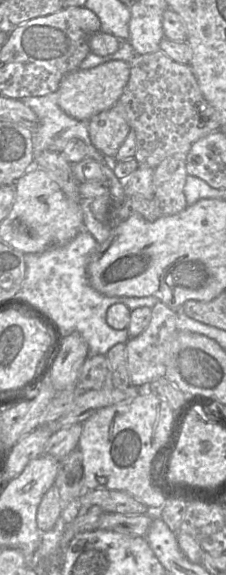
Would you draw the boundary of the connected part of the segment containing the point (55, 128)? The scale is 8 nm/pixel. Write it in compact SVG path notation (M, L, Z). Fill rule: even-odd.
M56 92L39 97L26 97L21 101L39 119L39 127L33 134L35 158L44 151L62 153L67 142L77 138L87 147L88 157L101 161L103 154L91 142L86 122L68 116L58 105Z

